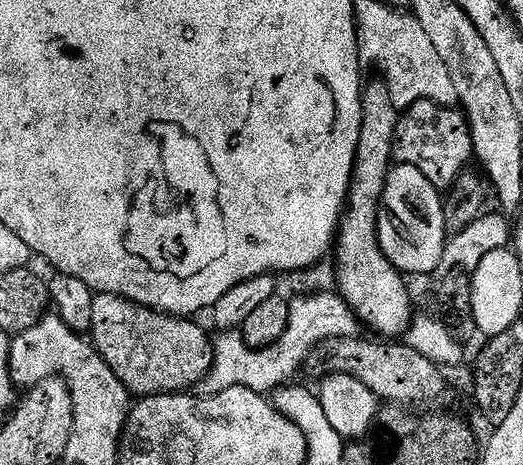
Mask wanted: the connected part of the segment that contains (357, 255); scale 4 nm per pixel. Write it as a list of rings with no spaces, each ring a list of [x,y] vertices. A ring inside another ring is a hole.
[[[383,78],[375,79],[369,84],[367,81],[360,94],[362,126],[358,134],[352,184],[348,187],[348,198],[338,225],[334,267],[338,273],[339,293],[351,305],[357,317],[378,332],[377,335],[398,338],[411,328],[414,311],[408,290],[409,281],[386,258],[380,245],[380,209],[384,203],[388,173],[394,164],[394,134],[398,130],[401,109],[394,106],[388,83]]]

